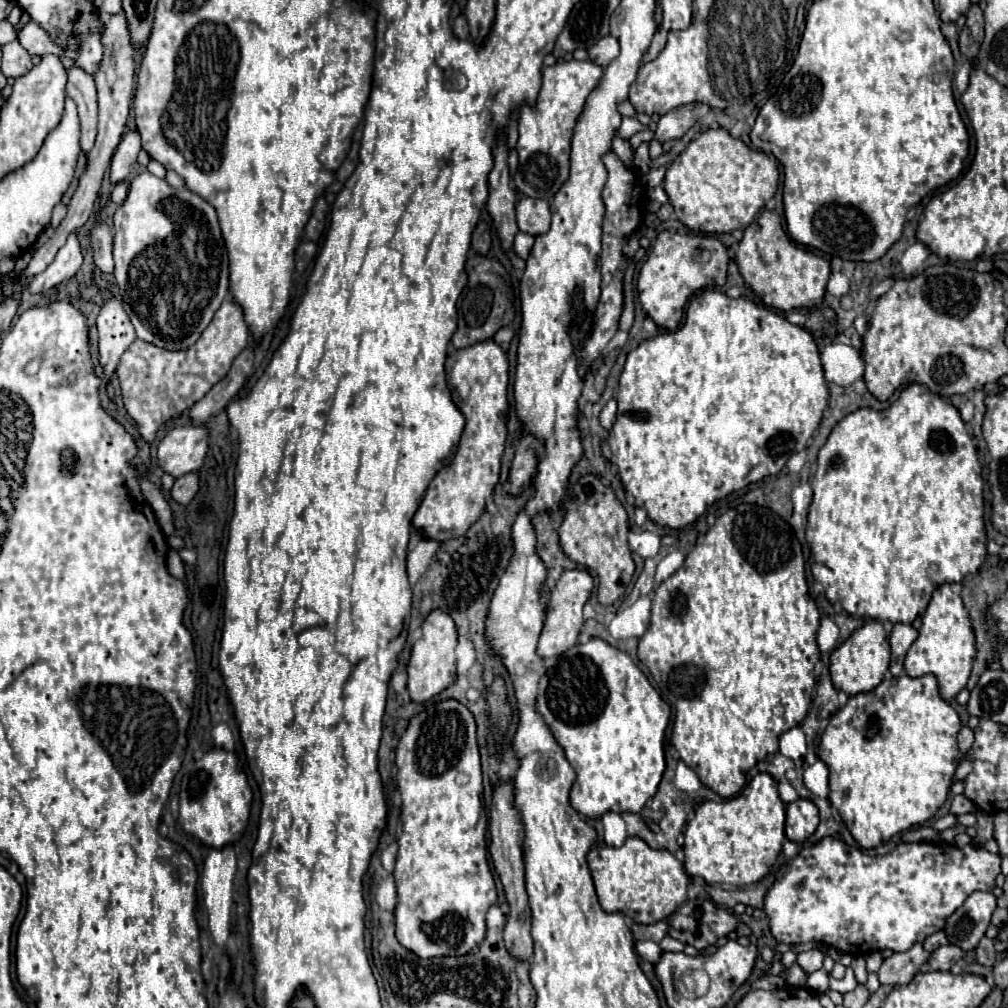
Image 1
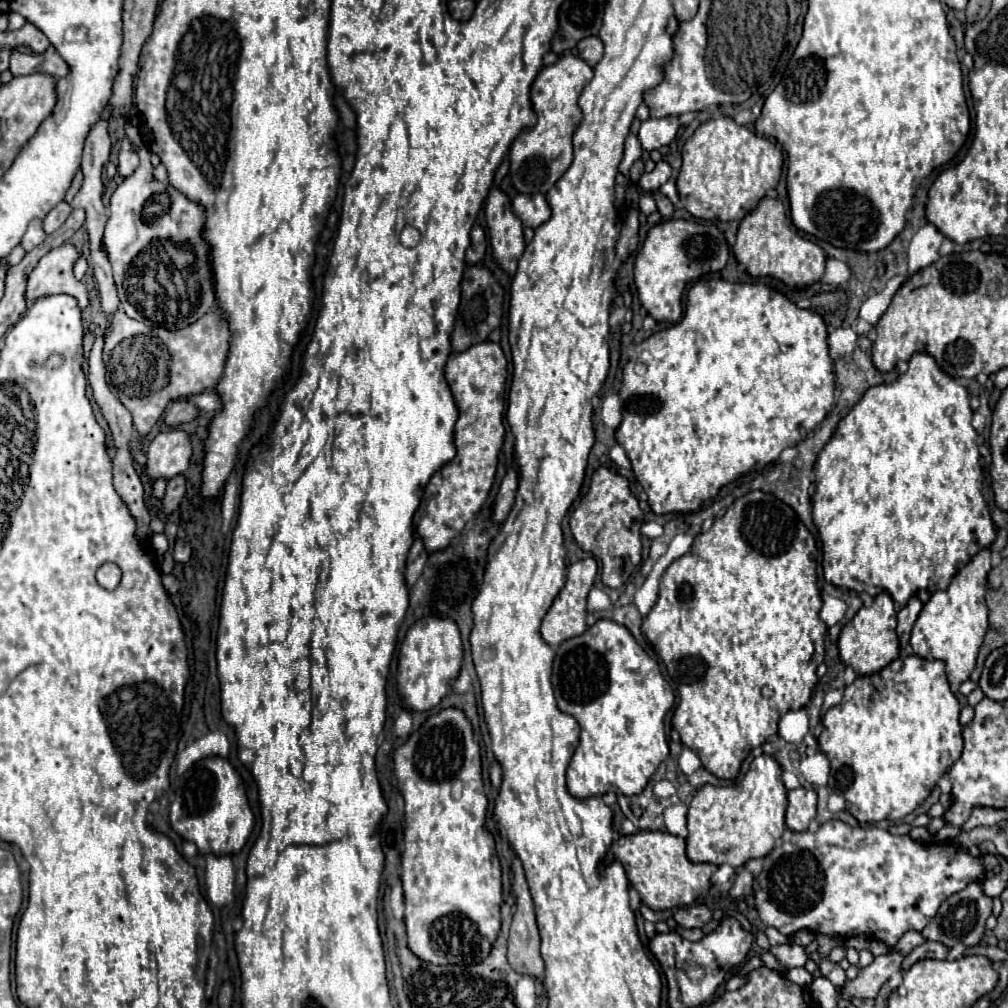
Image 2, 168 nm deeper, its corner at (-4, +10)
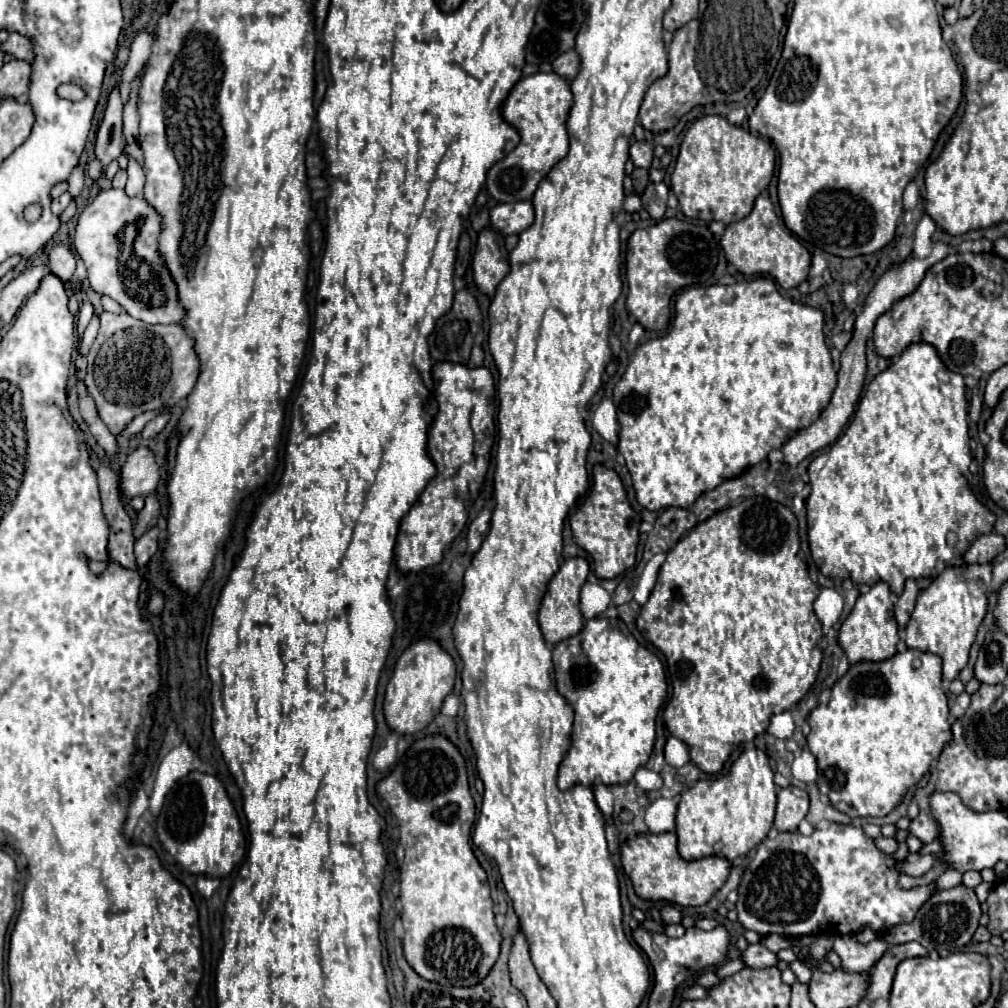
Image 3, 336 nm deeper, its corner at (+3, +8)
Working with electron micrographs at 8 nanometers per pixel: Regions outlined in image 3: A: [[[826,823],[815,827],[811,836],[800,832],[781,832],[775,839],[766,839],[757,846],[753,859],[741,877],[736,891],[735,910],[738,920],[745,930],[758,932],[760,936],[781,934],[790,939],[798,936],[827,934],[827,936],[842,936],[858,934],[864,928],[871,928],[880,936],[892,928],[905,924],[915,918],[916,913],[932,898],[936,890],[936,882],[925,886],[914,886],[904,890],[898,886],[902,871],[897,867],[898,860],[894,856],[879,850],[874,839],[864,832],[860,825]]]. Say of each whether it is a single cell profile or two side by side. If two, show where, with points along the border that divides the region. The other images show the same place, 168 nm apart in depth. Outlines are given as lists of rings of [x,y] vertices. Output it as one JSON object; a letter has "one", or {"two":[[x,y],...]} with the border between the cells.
{"A":"one"}

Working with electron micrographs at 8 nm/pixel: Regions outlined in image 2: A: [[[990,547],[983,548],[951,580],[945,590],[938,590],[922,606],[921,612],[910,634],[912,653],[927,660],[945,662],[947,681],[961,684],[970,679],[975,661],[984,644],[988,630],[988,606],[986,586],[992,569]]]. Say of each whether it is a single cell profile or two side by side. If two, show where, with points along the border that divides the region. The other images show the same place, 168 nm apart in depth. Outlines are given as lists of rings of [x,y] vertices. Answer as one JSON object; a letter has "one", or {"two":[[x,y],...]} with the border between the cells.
{"A":"one"}

